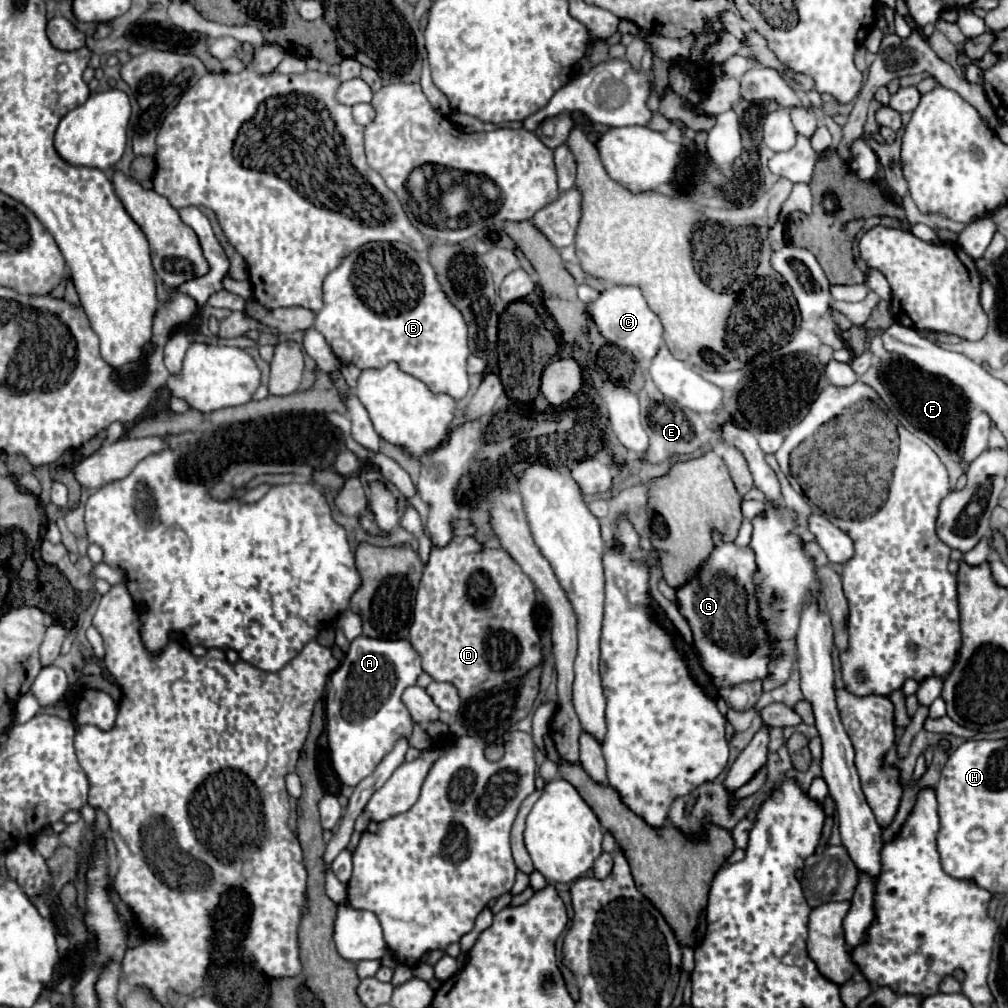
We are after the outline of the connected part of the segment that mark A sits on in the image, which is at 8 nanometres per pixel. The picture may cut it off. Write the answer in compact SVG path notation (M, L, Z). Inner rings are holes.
M359 636L351 642L351 648L343 658L341 666L329 678L325 698L331 762L343 784L357 786L365 776L369 776L375 770L379 760L383 760L383 756L395 746L395 740L399 740L401 736L411 736L413 720L405 704L401 702L401 694L405 688L415 686L421 672L421 658L407 640L373 640L367 636Z

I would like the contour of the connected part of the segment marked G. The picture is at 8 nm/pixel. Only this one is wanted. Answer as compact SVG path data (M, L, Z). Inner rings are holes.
M713 530L713 544L715 544L715 548L713 548L711 556L693 572L693 576L691 576L683 586L679 586L679 588L675 590L675 594L677 594L677 604L679 604L677 610L679 610L679 614L687 620L687 624L689 624L689 628L691 628L691 632L693 632L693 648L699 652L699 662L701 662L703 670L711 676L715 688L731 688L731 686L737 686L737 684L743 684L743 682L751 682L751 680L765 680L765 678L769 676L771 650L773 650L773 644L775 644L775 642L771 640L771 634L767 632L767 628L763 628L763 620L759 620L757 584L753 582L753 576L755 576L755 554L751 552L749 546L737 546L735 542L725 542L725 540L721 538L721 534L715 532L715 530Z

